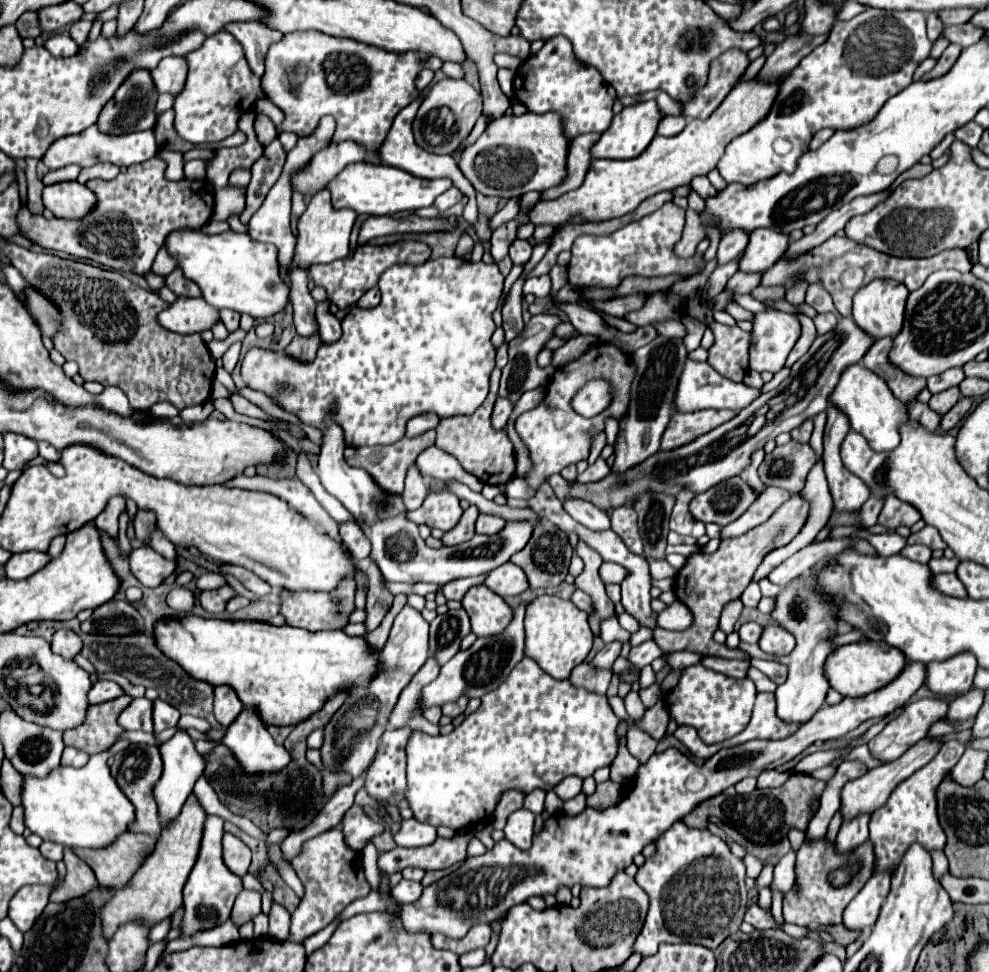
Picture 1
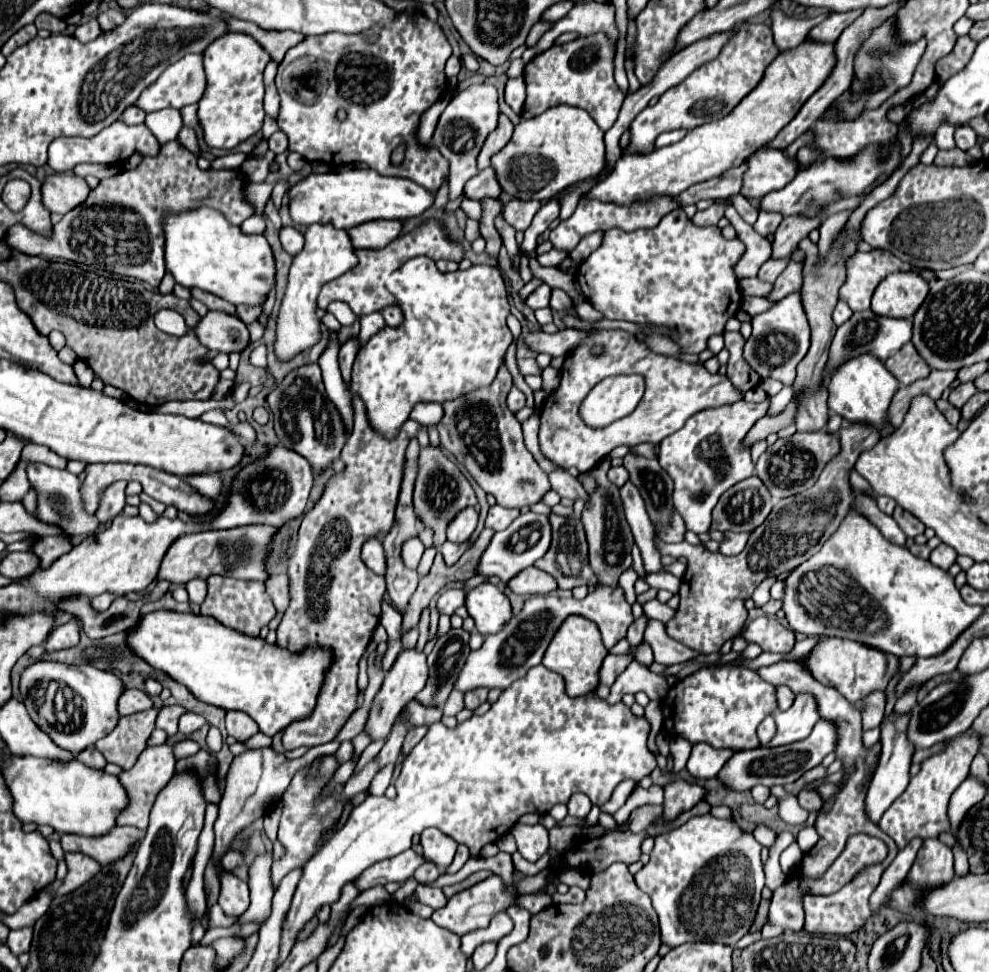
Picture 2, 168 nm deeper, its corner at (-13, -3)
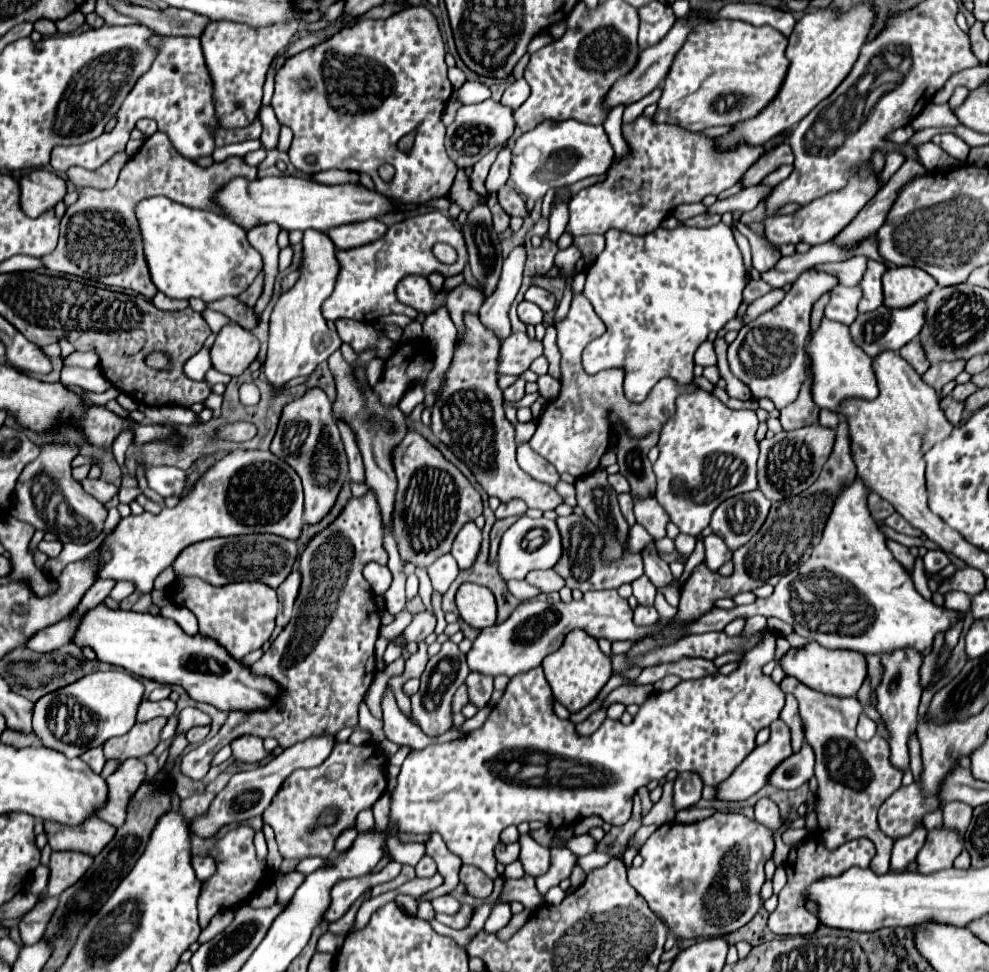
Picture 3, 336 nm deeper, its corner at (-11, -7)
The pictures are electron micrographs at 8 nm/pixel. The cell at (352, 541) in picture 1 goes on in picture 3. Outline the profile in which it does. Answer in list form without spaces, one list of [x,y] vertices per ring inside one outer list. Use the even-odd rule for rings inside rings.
[[[377,562],[365,564],[363,576],[371,584],[375,594],[385,594],[389,584],[391,584],[391,570],[387,566],[383,566],[383,564],[377,564]]]

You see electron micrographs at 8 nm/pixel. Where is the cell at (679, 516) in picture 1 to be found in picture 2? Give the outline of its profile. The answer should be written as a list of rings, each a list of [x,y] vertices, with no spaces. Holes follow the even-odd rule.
[[[739,400],[721,408],[707,408],[705,412],[691,416],[681,430],[661,440],[657,460],[673,478],[673,504],[683,516],[687,530],[695,534],[709,532],[711,510],[715,508],[719,496],[733,484],[755,474],[751,448],[743,446],[743,440],[749,428],[753,428],[753,424],[765,416],[767,408],[769,400],[761,404]]]

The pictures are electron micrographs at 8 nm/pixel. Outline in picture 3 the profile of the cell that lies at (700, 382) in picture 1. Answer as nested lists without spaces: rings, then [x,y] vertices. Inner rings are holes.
[[[581,294],[573,298],[569,314],[561,322],[555,322],[555,328],[557,346],[561,350],[561,394],[545,404],[543,414],[537,420],[537,430],[529,440],[529,446],[545,460],[549,460],[559,474],[569,472],[575,478],[583,478],[595,472],[599,468],[601,456],[611,446],[615,424],[627,428],[627,434],[631,438],[643,438],[651,432],[661,432],[667,418],[675,416],[675,400],[681,394],[693,394],[699,390],[693,382],[677,384],[673,378],[661,378],[649,392],[649,396],[643,402],[635,404],[625,400],[621,392],[621,384],[625,378],[621,368],[611,368],[589,376],[581,366],[581,352],[585,344],[603,334],[605,324],[599,320],[589,300]]]

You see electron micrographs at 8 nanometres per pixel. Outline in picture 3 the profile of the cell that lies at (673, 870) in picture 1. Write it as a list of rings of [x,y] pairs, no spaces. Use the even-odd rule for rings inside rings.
[[[715,812],[711,818],[705,818],[701,822],[693,822],[693,824],[677,824],[677,822],[669,822],[669,824],[663,824],[659,826],[651,836],[649,840],[645,842],[645,846],[641,848],[639,852],[643,856],[643,864],[639,868],[629,868],[629,884],[645,898],[645,902],[649,904],[649,908],[653,912],[657,912],[657,916],[665,922],[669,934],[673,934],[677,940],[691,940],[691,938],[717,938],[717,936],[727,936],[739,928],[743,928],[755,914],[757,910],[763,906],[763,900],[761,900],[761,886],[765,882],[765,872],[763,872],[763,866],[765,866],[765,860],[773,854],[773,832],[769,828],[763,828],[763,824],[759,824],[757,820],[749,820],[747,816],[743,814],[737,814],[737,812]]]

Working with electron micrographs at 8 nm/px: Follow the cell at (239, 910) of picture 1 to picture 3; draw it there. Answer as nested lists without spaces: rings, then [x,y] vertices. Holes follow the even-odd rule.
[[[349,742],[335,744],[329,758],[315,768],[299,768],[287,776],[283,790],[277,794],[273,804],[263,812],[263,822],[275,830],[279,852],[285,860],[305,858],[329,858],[333,854],[335,838],[349,826],[355,824],[355,816],[363,808],[371,808],[385,790],[385,774],[381,768],[387,758],[381,746],[369,742],[365,746],[351,746]],[[325,810],[335,810],[333,824],[319,824]]]

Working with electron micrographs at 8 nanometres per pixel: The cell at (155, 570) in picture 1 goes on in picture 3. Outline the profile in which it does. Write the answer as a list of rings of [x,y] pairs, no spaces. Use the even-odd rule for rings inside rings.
[[[249,534],[249,536],[229,536],[203,540],[187,546],[173,562],[175,576],[199,576],[215,586],[225,586],[231,582],[263,582],[277,588],[291,572],[297,560],[297,544],[293,540],[275,534]]]

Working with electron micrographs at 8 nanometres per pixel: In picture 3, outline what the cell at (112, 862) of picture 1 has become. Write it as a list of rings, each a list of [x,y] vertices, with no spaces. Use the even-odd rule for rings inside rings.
[[[93,816],[91,820],[87,820],[87,824],[81,824],[79,828],[45,822],[45,832],[49,838],[49,846],[55,852],[69,850],[97,856],[113,840],[117,828]]]

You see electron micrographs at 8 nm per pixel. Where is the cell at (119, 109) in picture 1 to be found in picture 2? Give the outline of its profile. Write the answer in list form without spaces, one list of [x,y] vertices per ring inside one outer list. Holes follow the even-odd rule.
[[[131,106],[131,108],[127,108],[127,110],[121,114],[121,120],[123,120],[125,124],[143,124],[145,112],[139,110],[139,108],[135,108],[135,106]]]

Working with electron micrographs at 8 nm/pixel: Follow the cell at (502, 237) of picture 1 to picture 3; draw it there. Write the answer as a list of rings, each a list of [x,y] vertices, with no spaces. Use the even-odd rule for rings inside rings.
[[[505,184],[497,196],[501,208],[509,214],[509,216],[519,216],[519,218],[527,218],[529,210],[525,206],[523,196],[519,196],[519,192],[515,192],[515,188],[511,188],[511,184]]]

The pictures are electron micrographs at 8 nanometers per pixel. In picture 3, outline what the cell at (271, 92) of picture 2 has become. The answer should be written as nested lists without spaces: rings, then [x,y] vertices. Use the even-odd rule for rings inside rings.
[[[261,106],[261,110],[259,110],[259,120],[261,120],[261,124],[263,124],[261,142],[271,150],[271,148],[275,148],[275,144],[277,144],[281,124],[279,124],[279,120],[277,120],[277,116],[275,116],[275,112],[273,112],[271,106]]]

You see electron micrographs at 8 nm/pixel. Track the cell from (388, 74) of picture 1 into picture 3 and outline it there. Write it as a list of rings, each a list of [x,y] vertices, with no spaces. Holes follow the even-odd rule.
[[[407,6],[387,20],[363,20],[313,48],[287,58],[275,76],[271,106],[277,120],[293,130],[293,142],[287,154],[291,164],[303,174],[315,174],[329,168],[367,172],[373,178],[377,192],[401,200],[403,204],[427,204],[429,200],[447,196],[457,174],[457,168],[443,146],[445,126],[441,122],[441,114],[451,94],[453,86],[447,80],[445,44],[437,20],[425,6]],[[409,132],[415,134],[413,148],[401,152],[397,142]],[[307,156],[313,156],[315,162],[307,162]],[[385,162],[395,166],[391,182],[383,182],[377,174],[379,166]]]

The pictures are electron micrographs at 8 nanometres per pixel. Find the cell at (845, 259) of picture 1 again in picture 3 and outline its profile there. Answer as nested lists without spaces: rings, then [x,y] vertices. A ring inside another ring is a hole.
[[[869,260],[867,270],[859,282],[859,288],[863,290],[863,298],[859,302],[859,312],[871,312],[881,306],[883,292],[881,292],[881,276],[883,276],[885,264]]]

